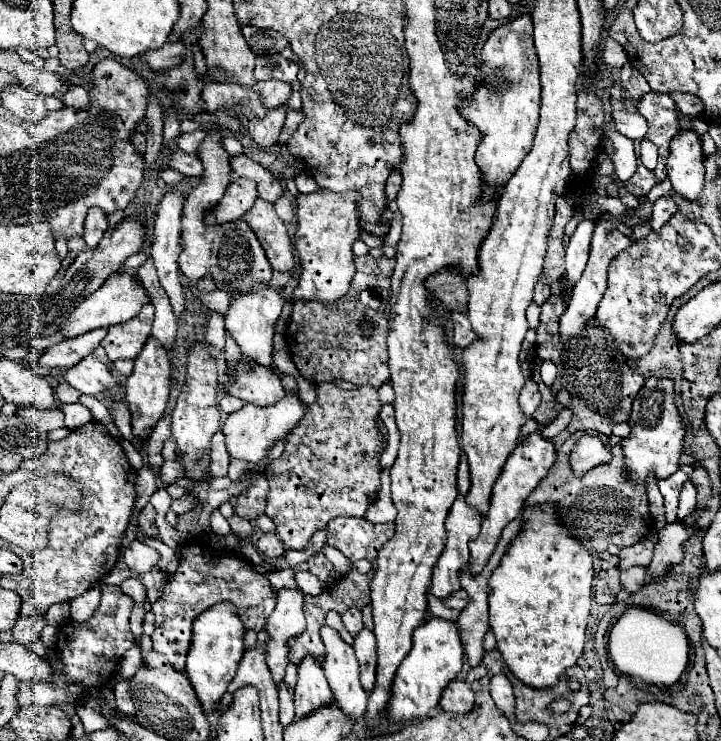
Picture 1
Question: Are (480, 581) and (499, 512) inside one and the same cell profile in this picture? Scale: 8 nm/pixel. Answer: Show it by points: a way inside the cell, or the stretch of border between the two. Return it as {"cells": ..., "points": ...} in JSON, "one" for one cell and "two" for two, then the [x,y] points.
{"cells":"two","points":[[468,566],[473,576],[480,574],[483,566],[486,566],[486,563],[489,561],[491,554],[494,554],[503,530],[521,515]]}

